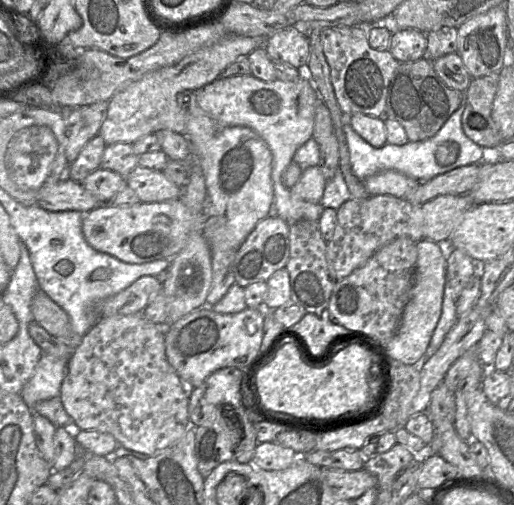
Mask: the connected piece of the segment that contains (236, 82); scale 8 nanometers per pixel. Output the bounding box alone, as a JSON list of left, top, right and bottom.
[195,73,324,224]

